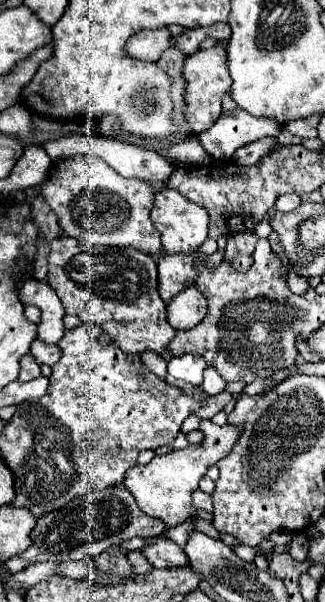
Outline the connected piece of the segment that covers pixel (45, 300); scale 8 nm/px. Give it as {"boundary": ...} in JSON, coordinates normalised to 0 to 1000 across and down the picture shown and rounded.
{"boundary":[[[89,462],[65,475],[58,488],[65,488],[71,505],[102,505],[126,515],[114,561],[145,571],[175,571],[188,565],[188,558],[200,555],[200,542],[194,542],[200,512],[188,505],[188,498],[175,495],[175,488],[157,482],[157,475],[138,468],[120,468],[108,462]]]}

